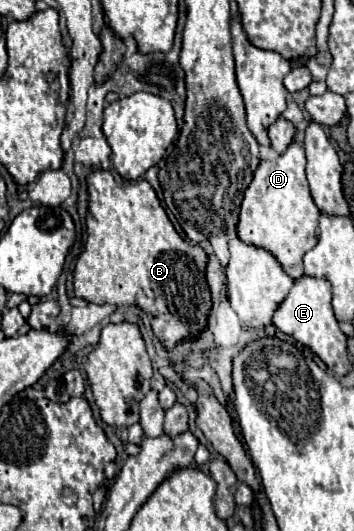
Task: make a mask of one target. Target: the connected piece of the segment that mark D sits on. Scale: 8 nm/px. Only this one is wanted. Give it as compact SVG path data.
M292 140L284 154L276 154L271 147L260 146L260 159L254 178L244 192L238 236L248 244L272 252L288 276L300 278L304 274L302 256L314 248L318 240L320 216L304 174L304 146L298 140Z

